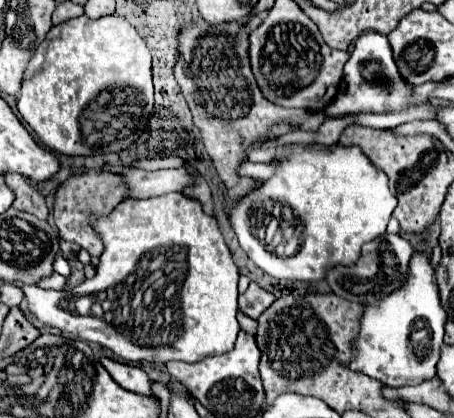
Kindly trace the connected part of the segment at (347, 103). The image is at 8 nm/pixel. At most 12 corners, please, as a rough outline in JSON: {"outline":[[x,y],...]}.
{"outline":[[361,34],[345,64],[347,92],[323,110],[397,114],[413,102],[387,36]]}

